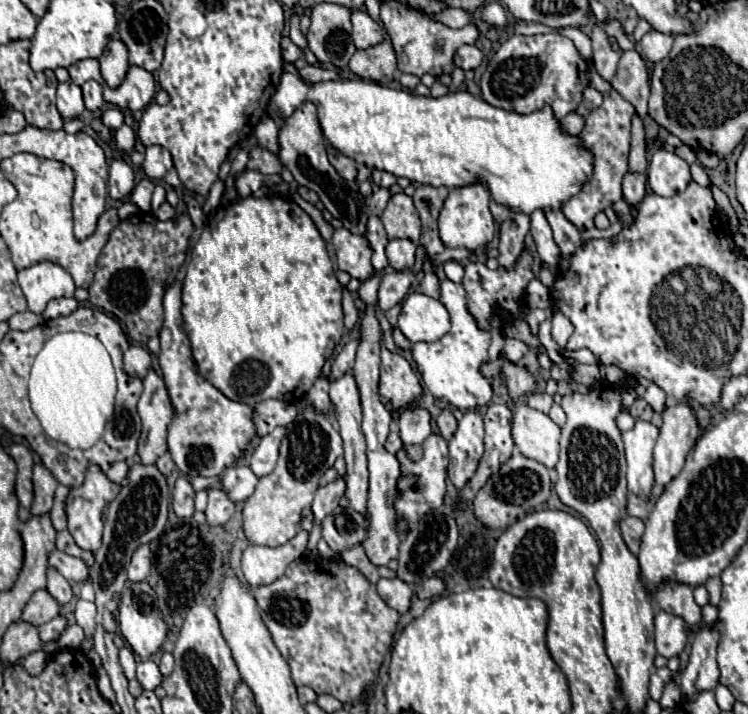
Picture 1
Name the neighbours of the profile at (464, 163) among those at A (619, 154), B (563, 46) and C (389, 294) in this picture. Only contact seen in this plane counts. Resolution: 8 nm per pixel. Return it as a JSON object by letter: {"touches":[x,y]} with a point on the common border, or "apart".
{"A":{"touches":[592,170]},"B":{"touches":[520,112]},"C":"apart"}

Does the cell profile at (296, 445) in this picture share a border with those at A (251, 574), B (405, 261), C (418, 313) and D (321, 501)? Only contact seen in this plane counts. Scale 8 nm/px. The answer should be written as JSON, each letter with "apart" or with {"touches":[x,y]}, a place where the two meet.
{"A":{"touches":[274,546]},"B":"apart","C":"apart","D":{"touches":[313,498]}}

